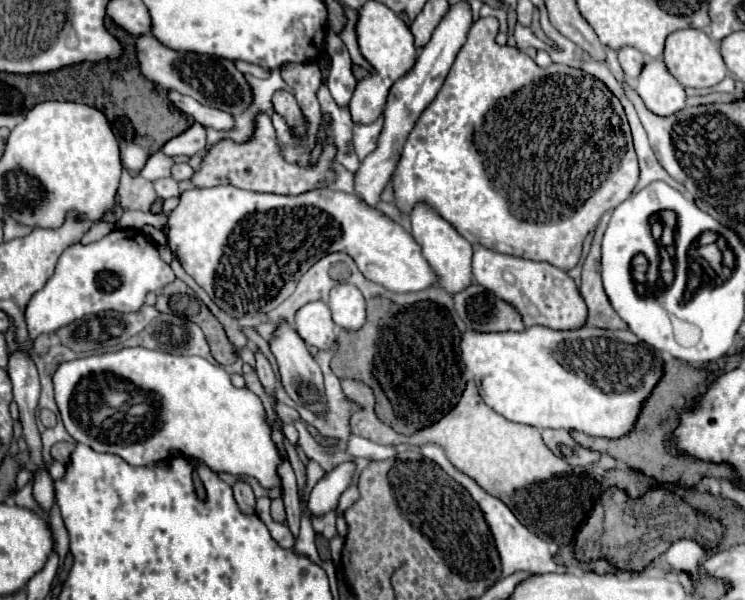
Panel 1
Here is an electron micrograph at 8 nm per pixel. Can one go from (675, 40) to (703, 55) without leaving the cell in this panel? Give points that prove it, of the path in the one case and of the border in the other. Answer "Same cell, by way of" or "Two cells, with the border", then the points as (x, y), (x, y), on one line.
Same cell, by way of (692, 40)

